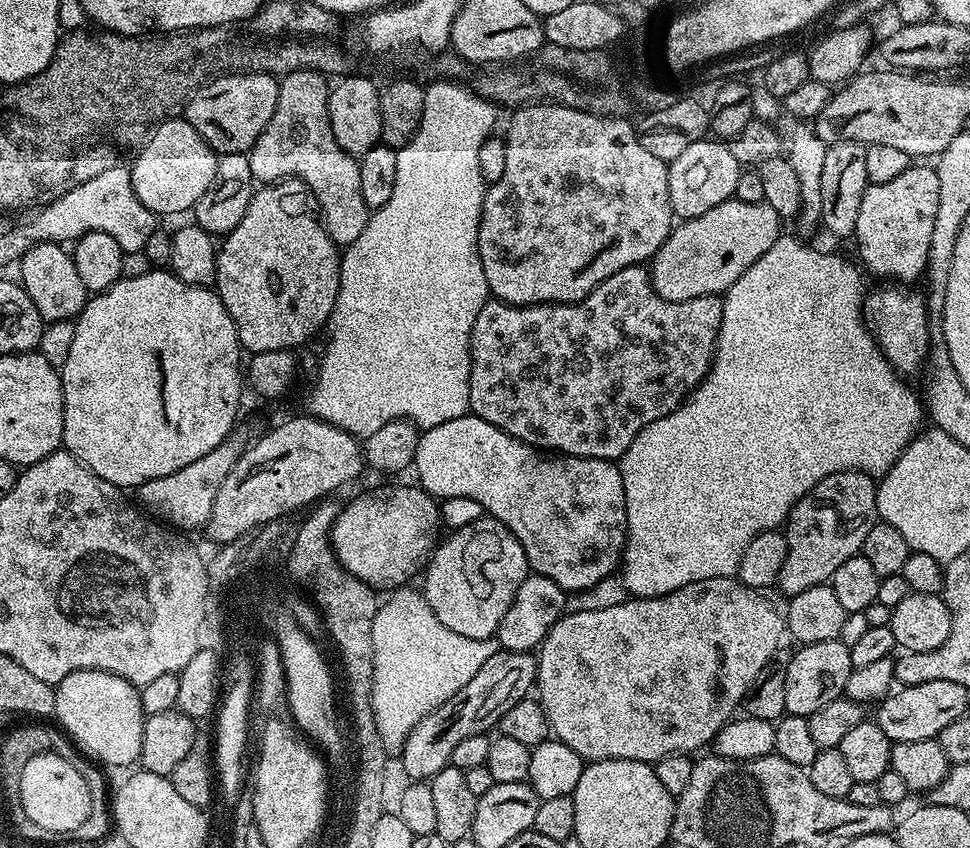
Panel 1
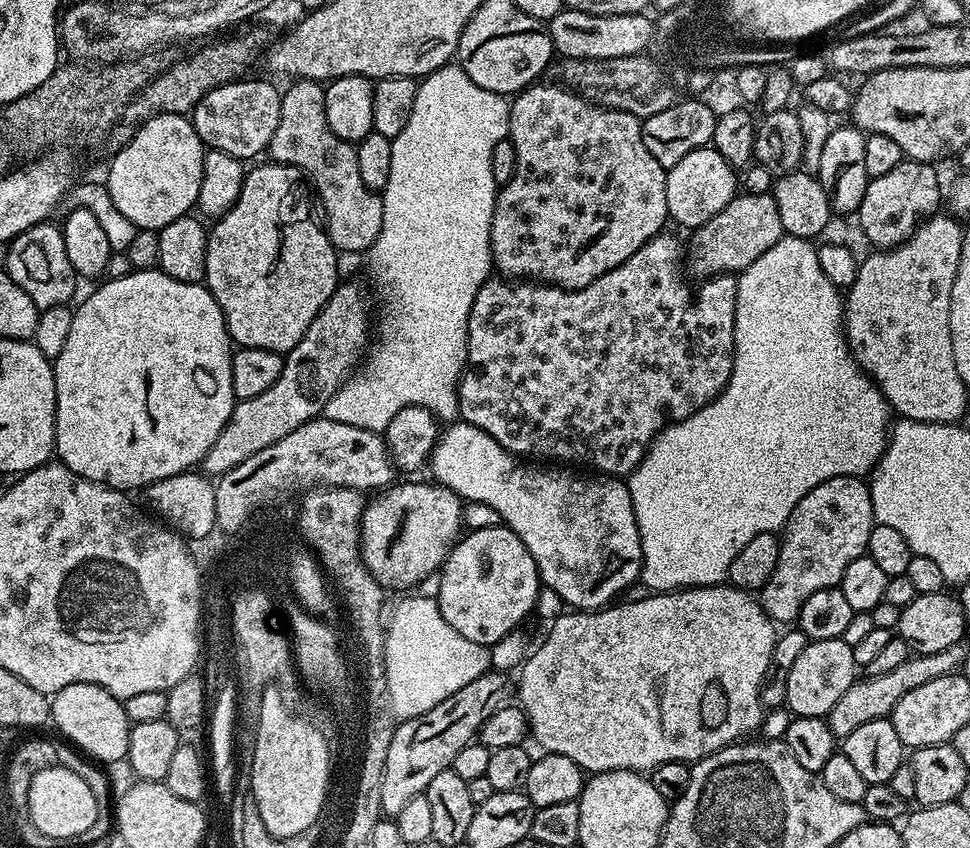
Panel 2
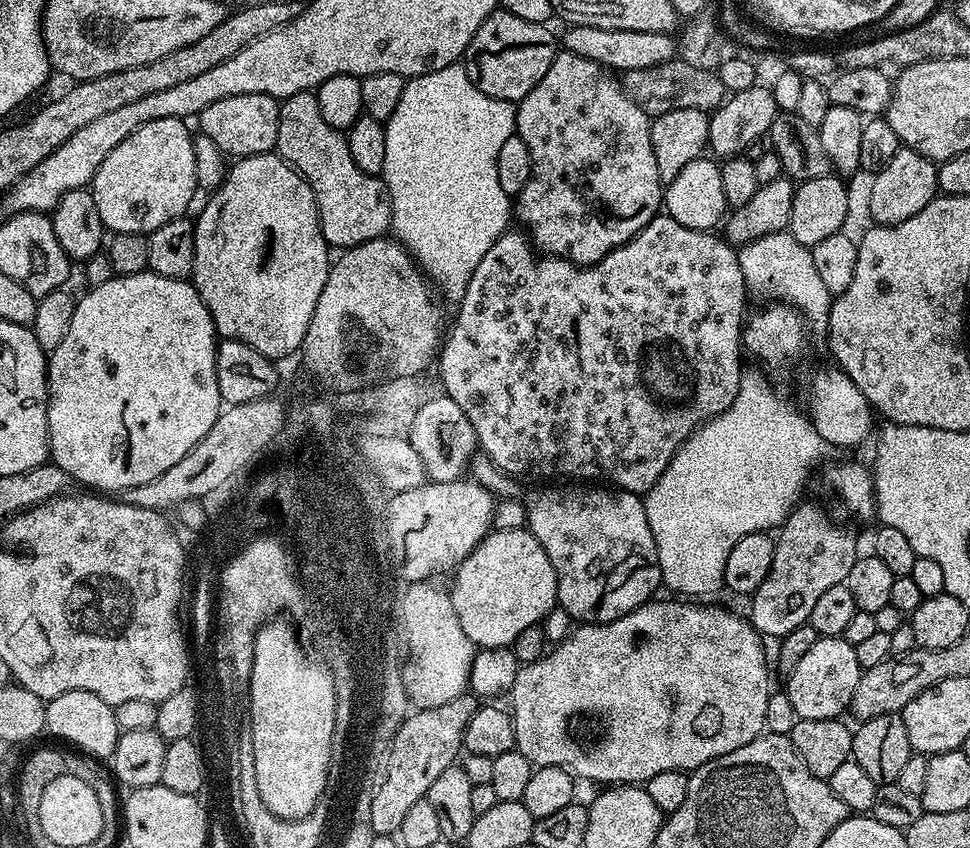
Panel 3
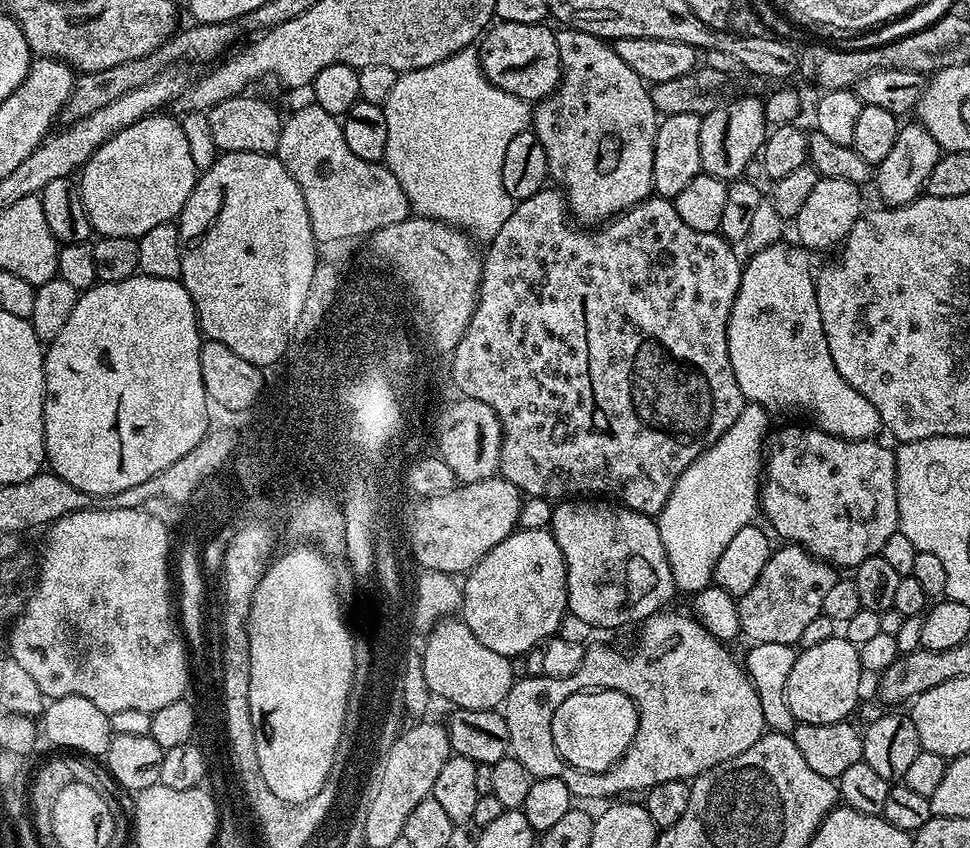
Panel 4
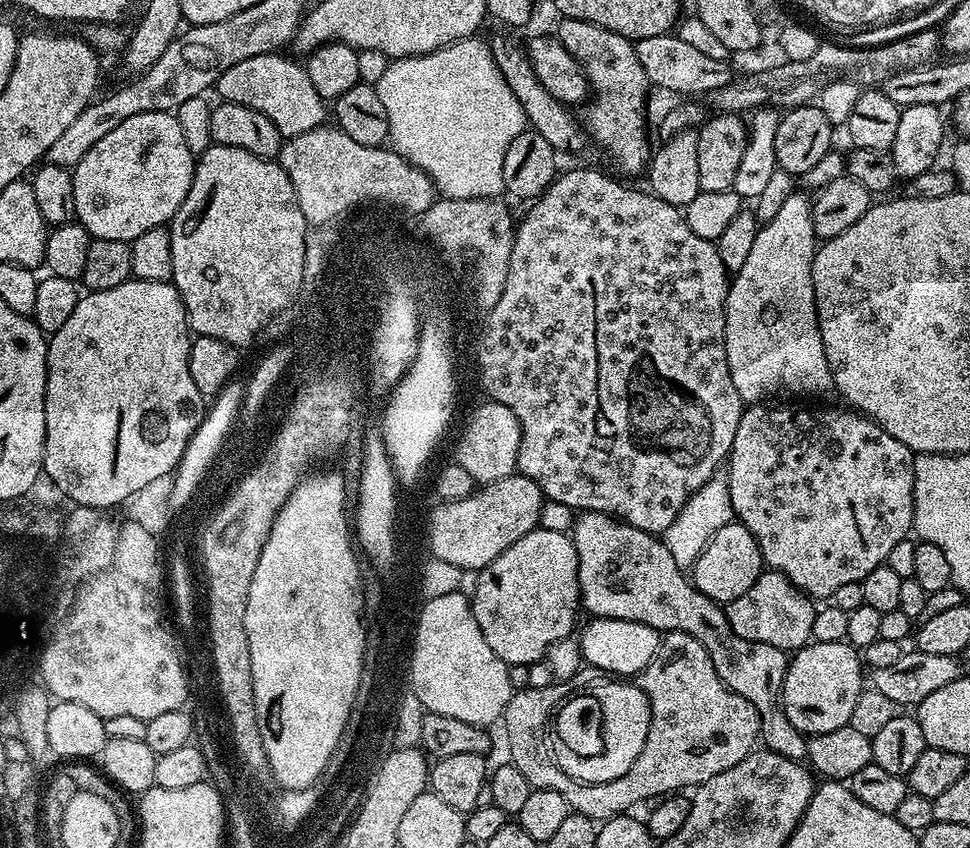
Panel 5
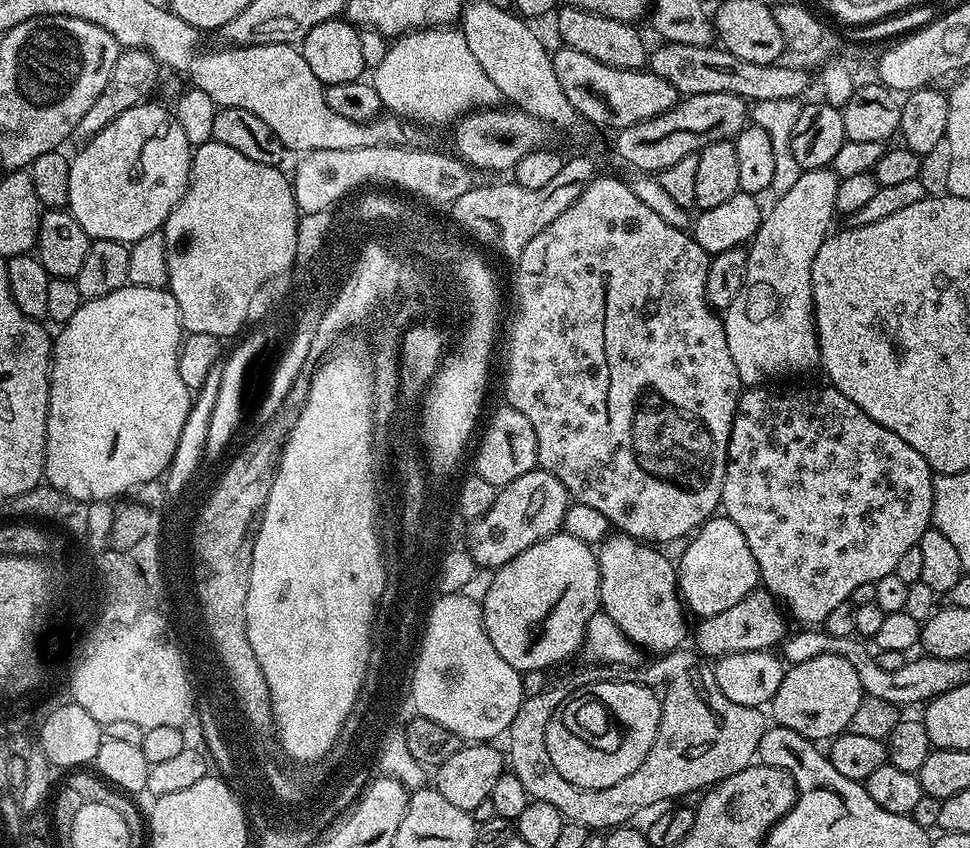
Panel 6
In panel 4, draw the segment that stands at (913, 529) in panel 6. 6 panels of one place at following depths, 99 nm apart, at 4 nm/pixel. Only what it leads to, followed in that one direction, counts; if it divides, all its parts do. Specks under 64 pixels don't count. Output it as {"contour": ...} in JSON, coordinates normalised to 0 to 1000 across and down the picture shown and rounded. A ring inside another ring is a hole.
{"contour":[[[816,498],[813,505],[804,505],[795,511],[790,524],[790,541],[786,547],[786,570],[784,572],[784,604],[792,612],[791,621],[797,629],[801,627],[805,632],[805,638],[814,642],[824,642],[830,646],[836,656],[843,656],[845,659],[859,665],[861,669],[875,667],[881,670],[895,657],[906,654],[909,644],[913,642],[914,634],[926,626],[928,612],[926,611],[926,578],[924,577],[924,535],[918,527],[906,524],[906,518],[898,519],[873,519],[864,517],[860,512],[852,512],[845,505],[828,502],[824,505],[824,499]]]}

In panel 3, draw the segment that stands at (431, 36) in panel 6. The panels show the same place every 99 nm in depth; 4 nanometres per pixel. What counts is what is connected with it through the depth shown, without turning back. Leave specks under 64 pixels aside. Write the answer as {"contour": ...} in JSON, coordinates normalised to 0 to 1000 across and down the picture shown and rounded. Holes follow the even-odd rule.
{"contour":[[[473,74],[460,78],[456,83],[447,83],[443,87],[424,91],[414,106],[414,116],[410,119],[410,127],[406,130],[404,138],[396,146],[398,191],[396,192],[394,211],[400,221],[402,238],[404,239],[403,277],[424,297],[426,307],[433,313],[438,327],[446,336],[454,335],[456,343],[462,344],[466,356],[472,356],[478,350],[478,338],[485,333],[485,323],[489,323],[489,314],[493,314],[493,309],[497,309],[501,295],[505,295],[505,290],[509,290],[515,275],[525,268],[524,255],[526,259],[530,250],[530,241],[522,229],[522,224],[518,224],[518,219],[513,215],[513,177],[518,177],[518,167],[522,167],[522,163],[530,159],[531,153],[532,123],[527,118],[514,118],[497,111],[497,106],[493,106],[493,101],[489,101],[489,97],[485,97],[480,83]]]}

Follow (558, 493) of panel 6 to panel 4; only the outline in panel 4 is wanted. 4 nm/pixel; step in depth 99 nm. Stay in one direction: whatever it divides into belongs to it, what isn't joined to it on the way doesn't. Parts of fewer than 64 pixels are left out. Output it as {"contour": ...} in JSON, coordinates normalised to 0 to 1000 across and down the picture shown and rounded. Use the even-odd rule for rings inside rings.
{"contour":[[[512,559],[505,563],[504,566],[494,566],[493,568],[485,568],[484,571],[474,571],[469,580],[464,585],[457,585],[453,590],[447,590],[444,596],[437,599],[435,605],[434,620],[436,626],[431,630],[431,650],[432,654],[439,660],[440,666],[444,666],[445,670],[455,670],[457,675],[462,676],[465,671],[474,670],[478,675],[486,675],[491,664],[497,659],[505,649],[509,649],[509,644],[513,644],[513,639],[518,639],[527,627],[533,626],[536,616],[536,592],[538,583],[525,566],[520,565],[519,561]]]}

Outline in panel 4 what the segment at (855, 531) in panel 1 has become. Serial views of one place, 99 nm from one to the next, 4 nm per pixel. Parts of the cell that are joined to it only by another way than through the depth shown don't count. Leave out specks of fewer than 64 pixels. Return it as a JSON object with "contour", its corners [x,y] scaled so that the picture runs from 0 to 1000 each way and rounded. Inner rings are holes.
{"contour":[[[809,640],[804,645],[797,650],[790,667],[786,667],[781,686],[777,686],[777,691],[760,706],[761,733],[764,746],[768,751],[771,749],[772,756],[781,759],[806,757],[821,762],[833,735],[847,725],[847,710],[856,691],[860,691],[864,675],[857,664],[836,656],[824,642]]]}

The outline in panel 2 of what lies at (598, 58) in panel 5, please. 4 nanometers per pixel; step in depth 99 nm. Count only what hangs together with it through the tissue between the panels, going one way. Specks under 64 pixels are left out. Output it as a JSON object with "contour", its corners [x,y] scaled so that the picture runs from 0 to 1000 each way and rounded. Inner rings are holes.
{"contour":[[[576,97],[561,98],[549,98],[540,107],[531,110],[524,130],[524,164],[530,172],[532,190],[526,215],[514,218],[511,228],[509,257],[505,262],[507,310],[510,320],[520,328],[543,328],[548,333],[560,333],[575,340],[603,340],[608,337],[608,333],[621,328],[621,323],[641,314],[641,309],[645,309],[645,304],[649,304],[649,300],[662,295],[662,290],[666,290],[666,285],[670,285],[686,272],[685,263],[690,263],[691,259],[687,243],[689,204],[680,195],[678,186],[674,186],[674,182],[670,182],[670,177],[666,177],[666,167],[662,167],[661,138],[651,137],[632,127],[618,127],[615,123],[609,123],[591,105],[584,104]]]}

